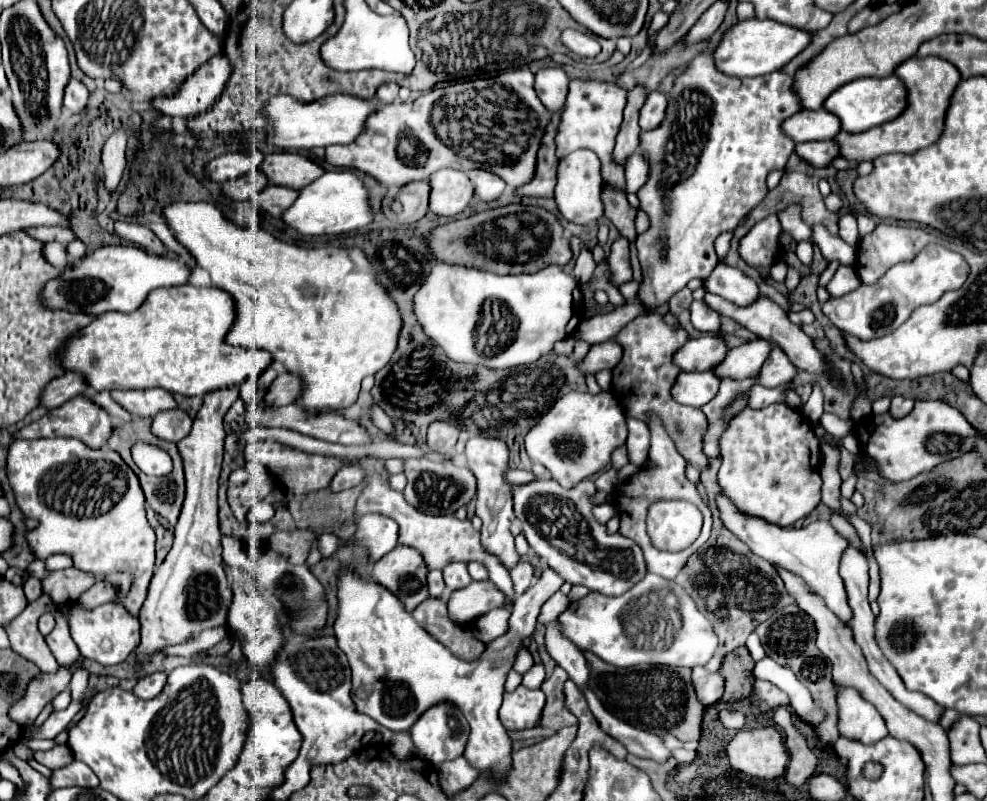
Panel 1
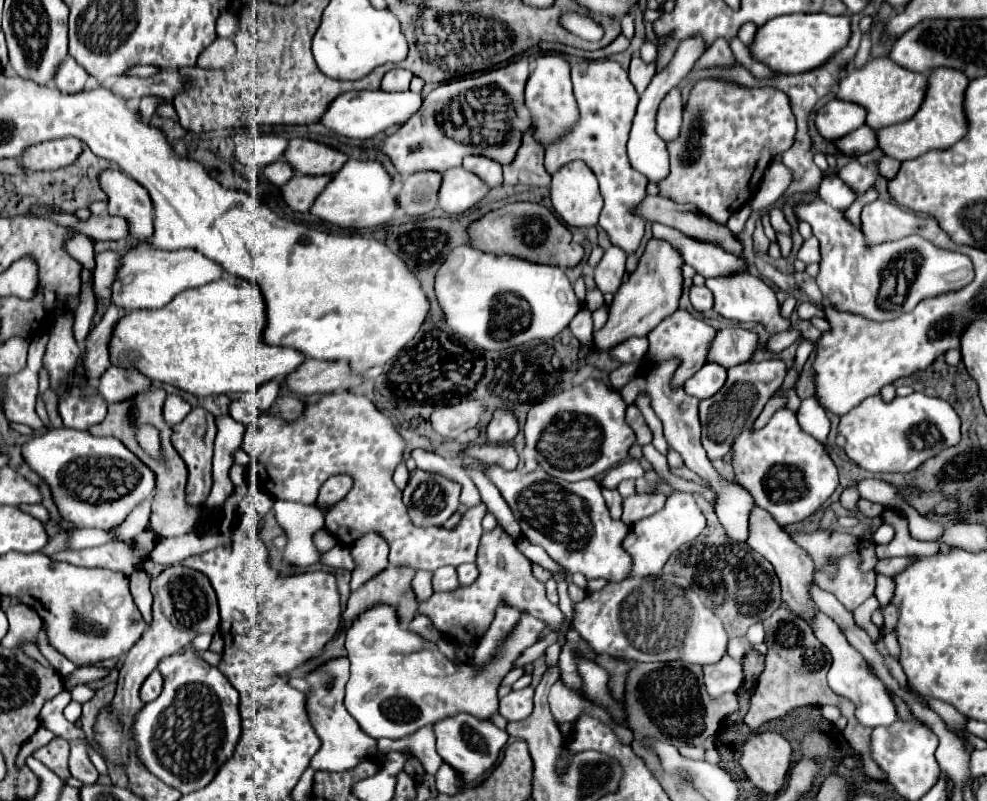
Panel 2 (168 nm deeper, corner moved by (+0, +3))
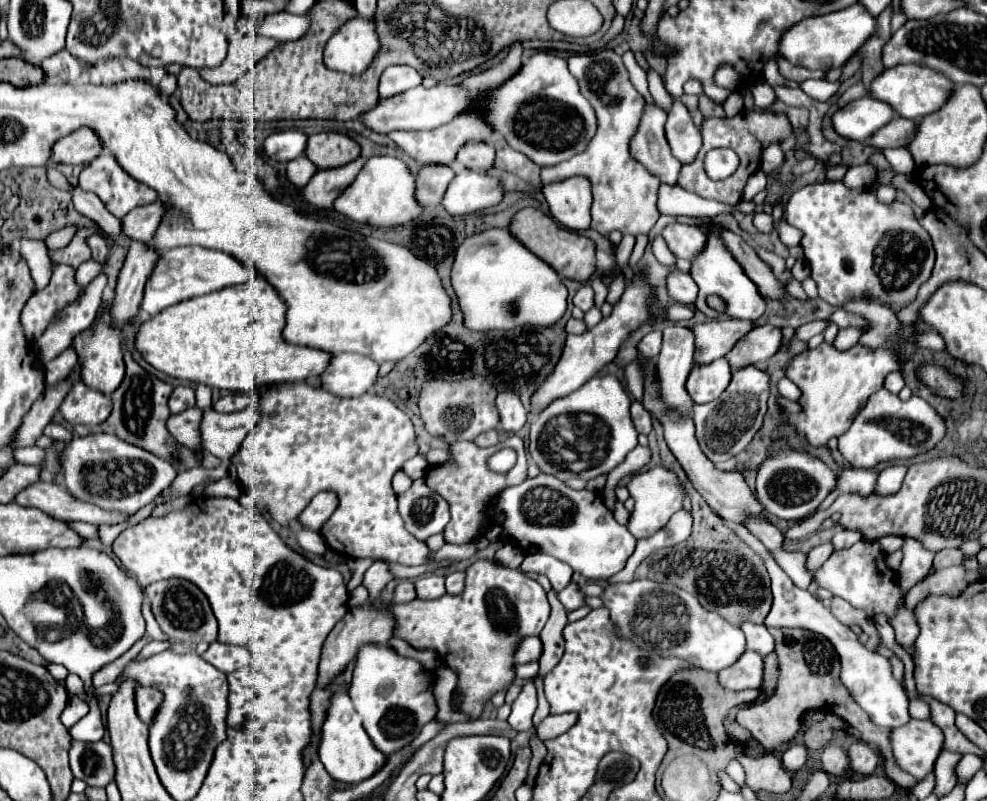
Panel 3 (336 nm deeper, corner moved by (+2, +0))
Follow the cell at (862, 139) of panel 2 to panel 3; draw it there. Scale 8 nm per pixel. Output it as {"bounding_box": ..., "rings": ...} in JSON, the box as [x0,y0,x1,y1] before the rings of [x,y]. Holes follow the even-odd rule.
{"bounding_box":[867,118,917,148],"rings":[[[893,118],[893,122],[889,122],[887,126],[883,126],[877,134],[873,134],[871,140],[867,140],[871,146],[875,148],[901,148],[905,146],[911,138],[913,138],[913,126],[917,128],[915,120],[907,120],[907,118]]]}

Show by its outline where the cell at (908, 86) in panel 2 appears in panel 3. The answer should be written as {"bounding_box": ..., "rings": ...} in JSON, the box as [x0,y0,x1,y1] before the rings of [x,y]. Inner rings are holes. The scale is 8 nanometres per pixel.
{"bounding_box":[871,64,955,120],"rings":[[[901,64],[895,68],[883,70],[883,74],[879,74],[871,84],[873,98],[891,102],[897,116],[911,118],[911,120],[921,120],[927,114],[933,114],[939,108],[943,108],[953,90],[955,90],[955,84],[947,76],[943,76],[941,72],[933,68],[919,66],[919,64]]]}

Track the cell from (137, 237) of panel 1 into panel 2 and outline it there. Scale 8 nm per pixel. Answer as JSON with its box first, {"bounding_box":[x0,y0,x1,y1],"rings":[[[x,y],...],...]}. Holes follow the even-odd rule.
{"bounding_box":[99,169,153,241],"rings":[[[107,169],[99,175],[101,189],[107,193],[109,213],[129,221],[129,235],[147,241],[153,235],[153,205],[149,193],[127,173]]]}

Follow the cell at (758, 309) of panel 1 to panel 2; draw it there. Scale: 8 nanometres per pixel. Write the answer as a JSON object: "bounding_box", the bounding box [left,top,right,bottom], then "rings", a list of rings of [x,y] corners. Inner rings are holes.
{"bounding_box":[705,273,791,335],"rings":[[[739,273],[739,275],[727,277],[727,279],[707,279],[705,285],[713,293],[713,297],[715,297],[713,309],[721,317],[733,319],[733,321],[739,321],[739,323],[749,323],[749,321],[761,323],[767,329],[769,335],[777,335],[777,333],[791,329],[791,321],[781,315],[781,305],[777,301],[773,289],[767,283],[763,283],[761,279],[753,277],[751,273]]]}

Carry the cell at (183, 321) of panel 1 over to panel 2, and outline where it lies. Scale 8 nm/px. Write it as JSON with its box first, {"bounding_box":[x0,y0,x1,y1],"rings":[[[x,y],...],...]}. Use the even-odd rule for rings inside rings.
{"bounding_box":[109,275,305,397],"rings":[[[223,275],[219,281],[215,283],[207,283],[203,287],[195,287],[191,291],[181,291],[181,295],[175,295],[175,299],[171,299],[171,303],[167,303],[167,307],[155,309],[155,311],[127,311],[113,327],[111,333],[111,341],[109,341],[109,361],[115,367],[121,369],[133,369],[139,371],[141,375],[145,375],[151,381],[161,381],[161,383],[169,383],[181,391],[187,391],[191,395],[197,397],[207,397],[207,395],[219,395],[219,393],[241,393],[241,391],[253,391],[257,389],[261,383],[271,381],[275,377],[283,377],[289,375],[291,371],[295,371],[295,367],[305,359],[301,353],[293,351],[293,349],[285,349],[285,347],[271,347],[263,341],[259,341],[259,335],[263,335],[265,329],[265,301],[263,295],[259,291],[259,287],[247,279],[239,279],[239,277],[231,277],[231,275]]]}

